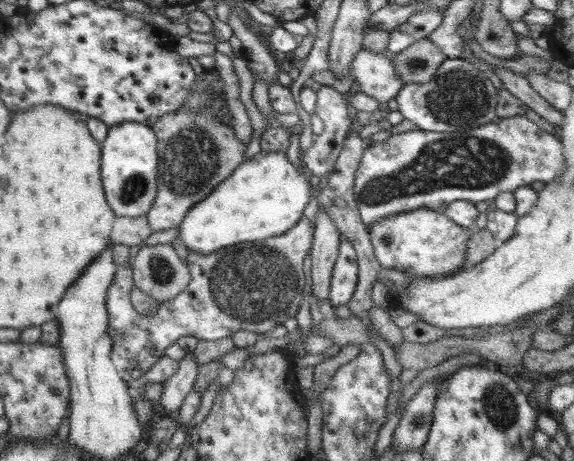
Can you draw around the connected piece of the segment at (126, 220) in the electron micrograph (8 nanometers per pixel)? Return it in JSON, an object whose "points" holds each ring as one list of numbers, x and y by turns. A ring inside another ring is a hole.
{"points":[[117,216,110,233,110,240,115,244,134,246,143,244,144,240,153,233,150,217]]}

